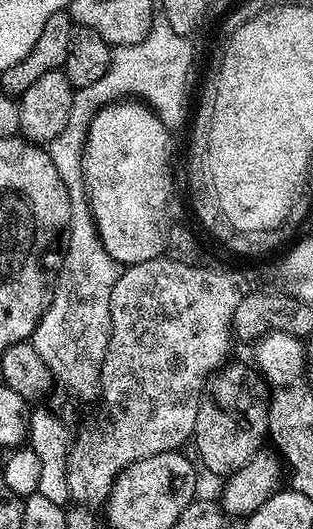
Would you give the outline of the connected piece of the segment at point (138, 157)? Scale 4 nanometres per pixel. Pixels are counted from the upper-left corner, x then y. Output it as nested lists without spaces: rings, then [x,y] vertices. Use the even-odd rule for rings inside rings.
[[[126,99],[121,103],[115,103],[102,109],[94,116],[90,124],[90,131],[86,136],[86,149],[82,152],[82,170],[86,176],[86,196],[90,198],[90,214],[94,216],[94,222],[98,224],[98,234],[112,259],[116,259],[119,265],[135,265],[144,263],[148,259],[156,259],[163,256],[166,248],[166,235],[168,224],[166,225],[166,204],[170,201],[170,164],[172,158],[167,154],[168,148],[172,145],[166,141],[166,136],[171,133],[164,133],[166,125],[157,117],[154,110],[145,103],[139,103],[134,99]]]

